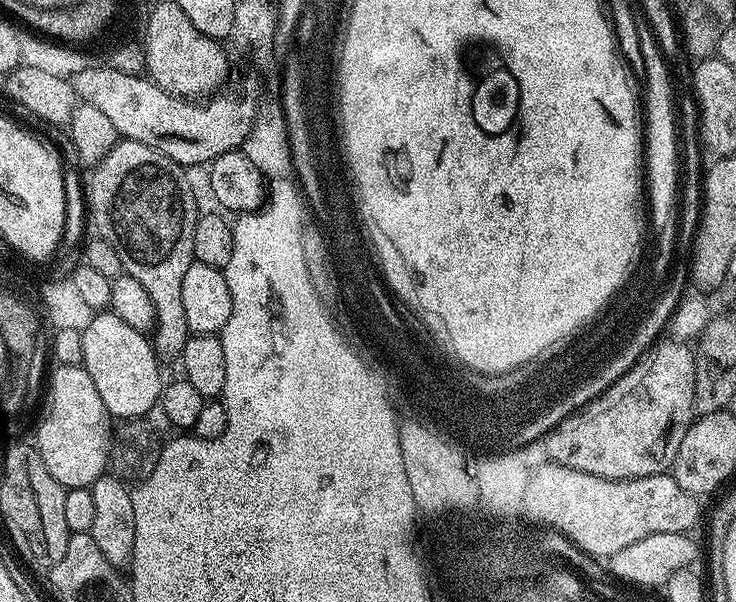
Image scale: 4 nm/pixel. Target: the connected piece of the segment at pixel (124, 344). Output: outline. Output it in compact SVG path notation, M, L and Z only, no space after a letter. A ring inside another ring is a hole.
M111 310L97 311L80 337L84 359L82 367L90 374L92 388L98 390L108 415L113 418L121 416L119 419L124 422L147 417L147 412L157 407L162 391L161 361L157 357L153 341L145 333L134 330L134 326L126 326L126 322L122 322L122 318L118 318Z

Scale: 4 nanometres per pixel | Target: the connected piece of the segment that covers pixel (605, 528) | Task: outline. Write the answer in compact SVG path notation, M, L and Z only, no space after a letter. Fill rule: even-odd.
M554 468L551 472L536 477L532 488L528 488L528 512L539 520L553 523L556 533L560 533L572 544L592 558L607 558L625 546L630 546L650 534L687 533L700 516L697 497L691 496L670 474L647 476L637 480L607 480L601 476L576 475L564 469Z

